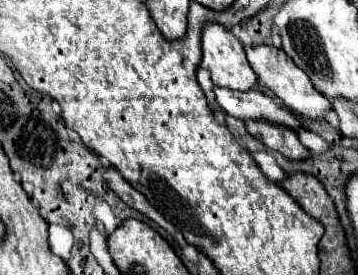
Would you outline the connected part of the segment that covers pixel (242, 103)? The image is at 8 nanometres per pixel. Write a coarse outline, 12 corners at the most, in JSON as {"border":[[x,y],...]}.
{"border":[[212,88],[234,118],[270,120],[298,130],[294,114],[262,92]]}

